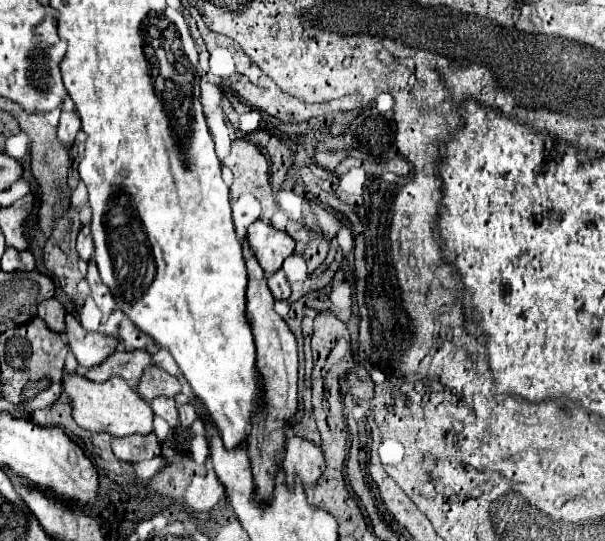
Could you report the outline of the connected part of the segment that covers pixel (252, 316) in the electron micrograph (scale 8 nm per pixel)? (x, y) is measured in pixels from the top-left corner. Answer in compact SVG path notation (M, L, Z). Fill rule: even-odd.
M243 240L243 254L249 272L247 284L247 318L253 328L255 344L257 344L257 370L261 376L261 386L265 386L265 410L257 414L257 422L253 422L253 430L249 432L249 458L253 466L253 478L257 484L257 494L261 500L269 500L273 492L273 478L277 476L283 462L283 444L285 434L283 428L289 424L289 418L297 410L297 342L289 326L283 318L273 310L273 296L269 292L265 274L259 262L251 256L249 242Z

